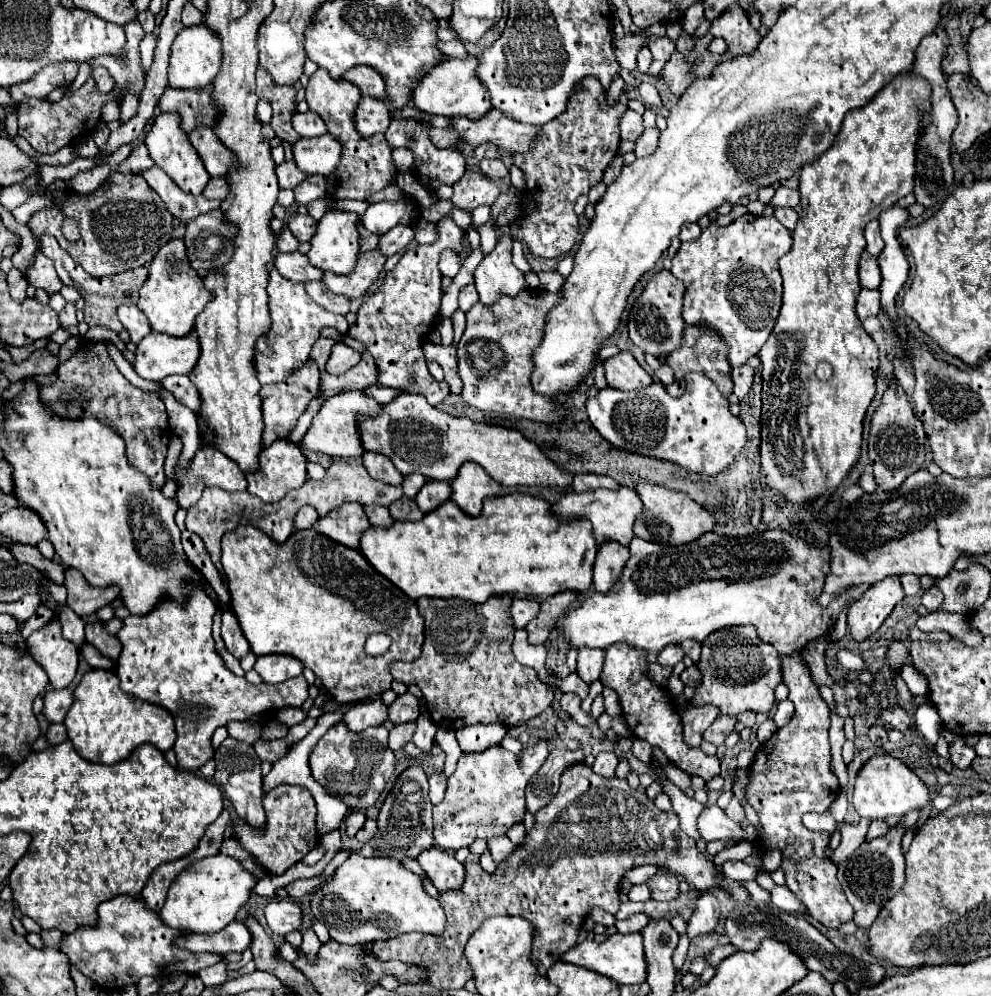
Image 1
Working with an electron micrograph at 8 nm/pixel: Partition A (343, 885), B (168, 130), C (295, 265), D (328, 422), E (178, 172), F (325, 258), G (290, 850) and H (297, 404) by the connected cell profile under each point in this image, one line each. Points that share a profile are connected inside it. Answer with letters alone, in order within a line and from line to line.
A
B E
C
D
F
G
H

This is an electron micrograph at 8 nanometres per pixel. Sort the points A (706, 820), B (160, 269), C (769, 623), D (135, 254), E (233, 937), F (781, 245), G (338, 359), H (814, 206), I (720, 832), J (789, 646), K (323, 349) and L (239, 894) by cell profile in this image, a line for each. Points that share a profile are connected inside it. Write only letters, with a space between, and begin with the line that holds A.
A I
B
C J
D
E
F
G
H
K
L

